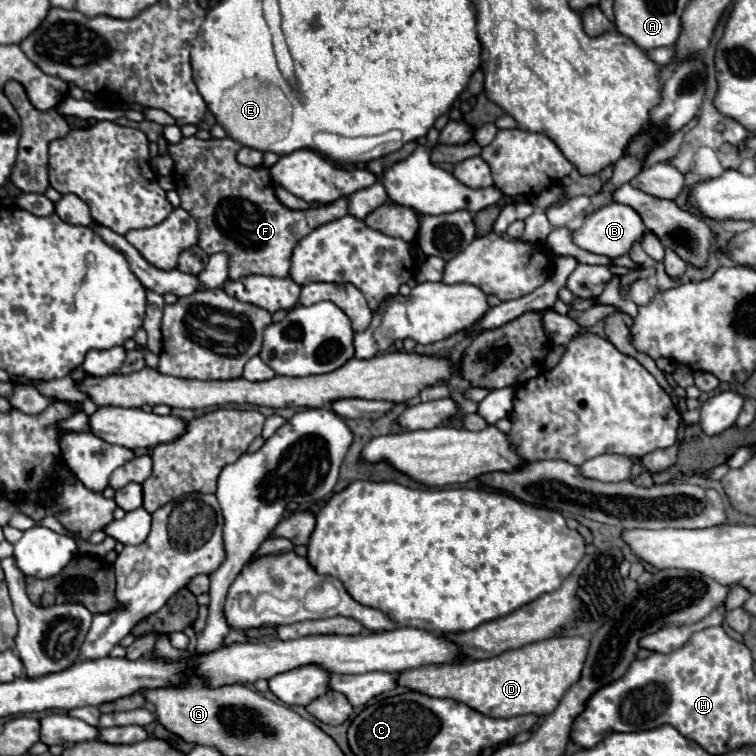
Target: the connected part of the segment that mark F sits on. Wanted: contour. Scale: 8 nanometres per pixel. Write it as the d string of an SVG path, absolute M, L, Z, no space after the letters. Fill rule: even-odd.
M183 137L179 143L169 145L169 155L175 163L171 177L181 197L181 207L197 221L197 245L207 255L229 255L229 279L245 275L287 277L293 247L313 229L347 215L347 201L337 199L331 205L307 211L287 209L275 195L269 169L239 165L235 159L239 149L241 145L229 137L207 141ZM201 187L207 187L207 195L201 195Z

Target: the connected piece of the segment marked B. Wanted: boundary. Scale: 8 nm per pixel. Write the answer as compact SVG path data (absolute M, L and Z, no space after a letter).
M611 203L611 205L605 205L601 209L597 209L595 213L585 213L583 219L581 219L581 225L579 229L575 229L571 233L573 237L573 243L585 251L591 251L591 253L597 253L597 255L607 255L611 259L615 257L621 257L621 255L627 255L631 245L635 241L641 239L643 235L643 223L641 223L641 217L635 213L635 209L627 207L627 205L619 205L619 203Z

